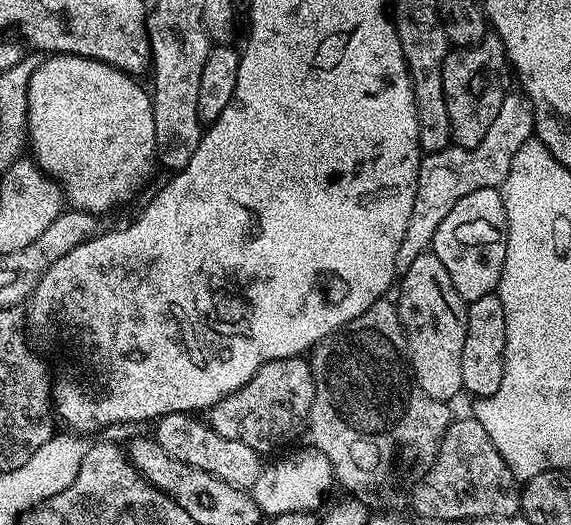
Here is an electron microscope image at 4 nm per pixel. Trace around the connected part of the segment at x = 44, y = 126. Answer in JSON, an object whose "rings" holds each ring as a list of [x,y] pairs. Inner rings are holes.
{"rings":[[[60,53],[42,59],[45,60],[28,76],[25,88],[27,143],[33,146],[31,155],[37,166],[61,184],[70,208],[98,213],[131,198],[157,147],[150,92],[146,88],[144,91],[134,76],[97,59]]]}

